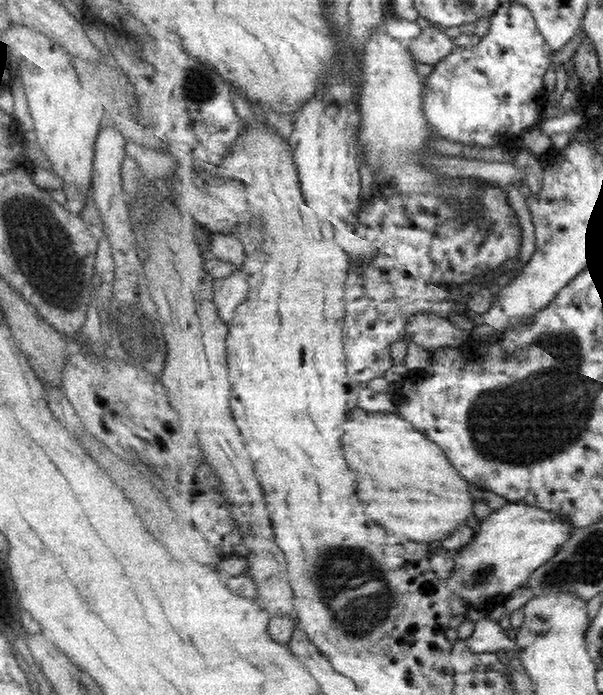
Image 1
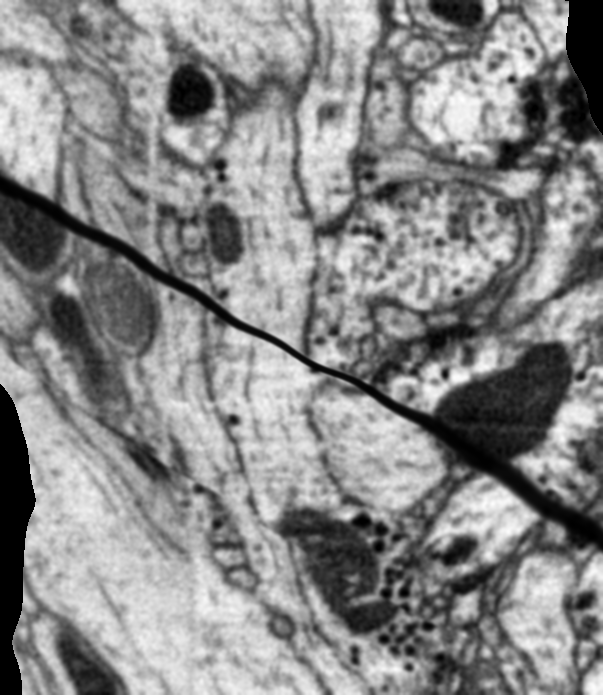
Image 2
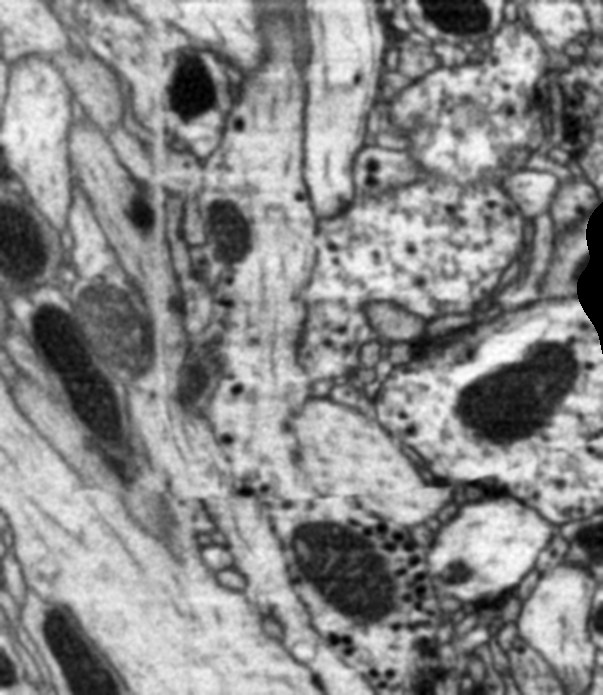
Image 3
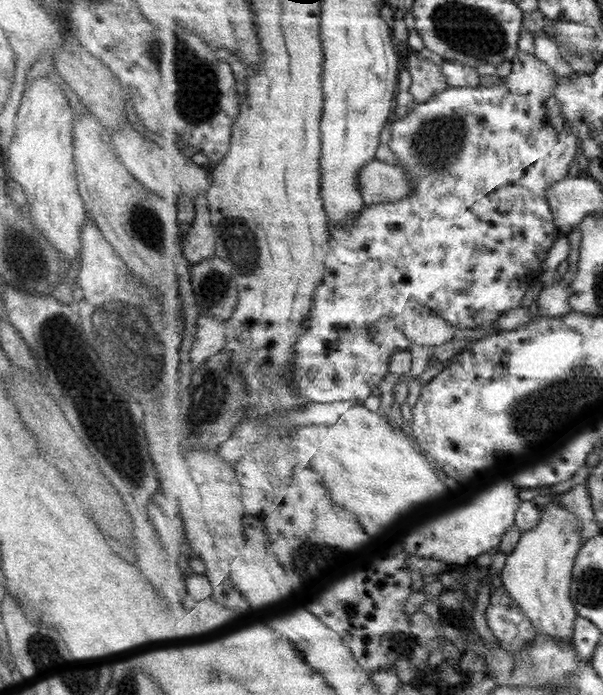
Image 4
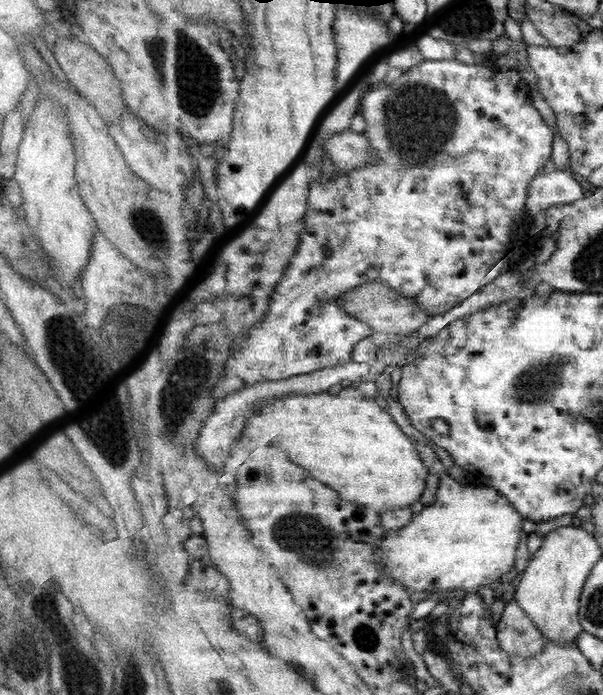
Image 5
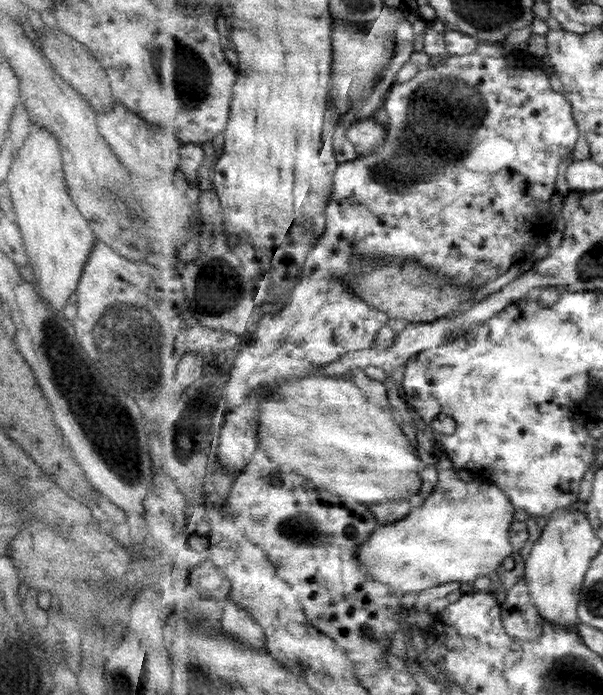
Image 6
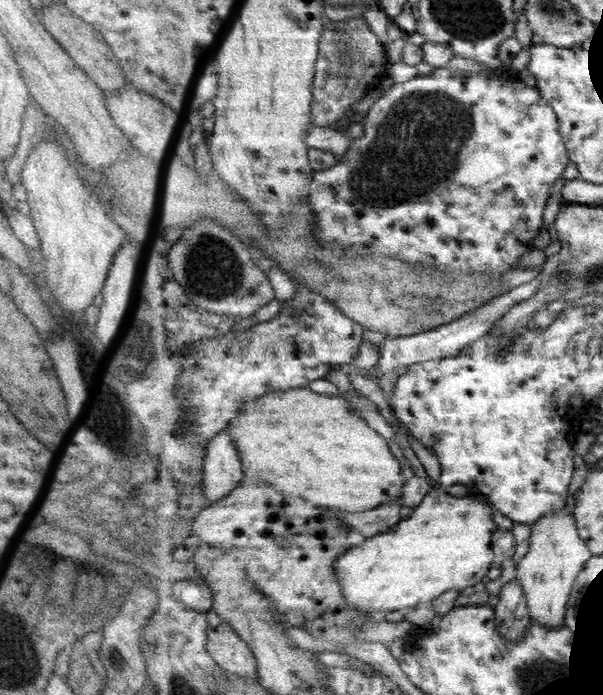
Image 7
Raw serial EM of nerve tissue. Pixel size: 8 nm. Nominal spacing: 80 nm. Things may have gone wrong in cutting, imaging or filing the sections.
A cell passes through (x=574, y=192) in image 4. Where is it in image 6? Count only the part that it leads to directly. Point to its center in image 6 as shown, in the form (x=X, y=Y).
(x=586, y=176)

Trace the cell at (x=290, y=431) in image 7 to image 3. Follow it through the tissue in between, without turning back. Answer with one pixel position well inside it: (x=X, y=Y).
(x=351, y=459)

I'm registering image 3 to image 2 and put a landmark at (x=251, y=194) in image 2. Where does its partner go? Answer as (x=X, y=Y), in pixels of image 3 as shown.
(x=254, y=196)

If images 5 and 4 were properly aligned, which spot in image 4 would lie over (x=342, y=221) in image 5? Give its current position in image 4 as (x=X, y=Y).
(x=360, y=248)

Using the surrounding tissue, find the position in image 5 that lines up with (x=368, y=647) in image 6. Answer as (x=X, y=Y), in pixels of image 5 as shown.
(x=367, y=652)

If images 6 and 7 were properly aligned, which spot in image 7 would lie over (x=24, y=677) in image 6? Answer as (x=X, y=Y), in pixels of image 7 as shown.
(x=14, y=655)

